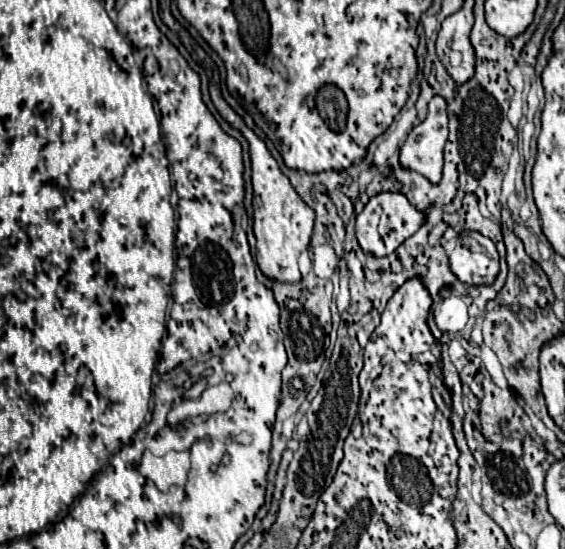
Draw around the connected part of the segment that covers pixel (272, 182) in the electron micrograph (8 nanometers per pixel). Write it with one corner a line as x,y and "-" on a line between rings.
219,74
215,75
209,86
210,97
216,109
221,112
221,116
237,130
243,132
249,144
249,154
251,154
251,181
253,190
255,190
255,198
259,198
261,205
253,205
254,215
252,228
256,238
257,248
257,264
261,268
261,272
267,278
273,280
281,280
281,282
299,282
301,274
297,268
297,258
303,250
307,250
309,240
311,240
313,232
313,220
315,220
315,212
303,202
303,198
299,198
299,194
295,192
295,188
291,186
289,178
279,170
275,158
271,156
271,152
267,150
265,142
261,138
257,138
257,134
245,126
243,118
223,100
219,88
221,79

